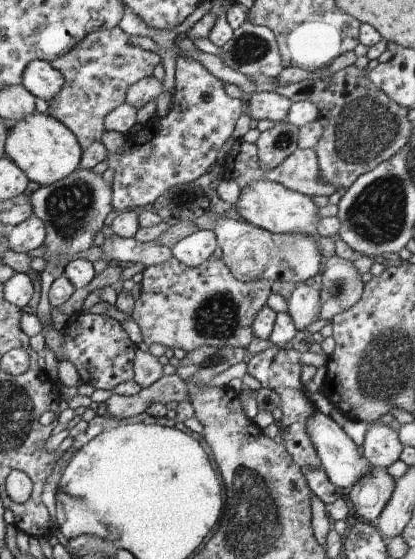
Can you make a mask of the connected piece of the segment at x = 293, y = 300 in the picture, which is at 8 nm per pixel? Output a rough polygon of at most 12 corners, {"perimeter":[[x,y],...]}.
{"perimeter":[[297,284],[287,301],[297,330],[317,322],[320,291]]}

